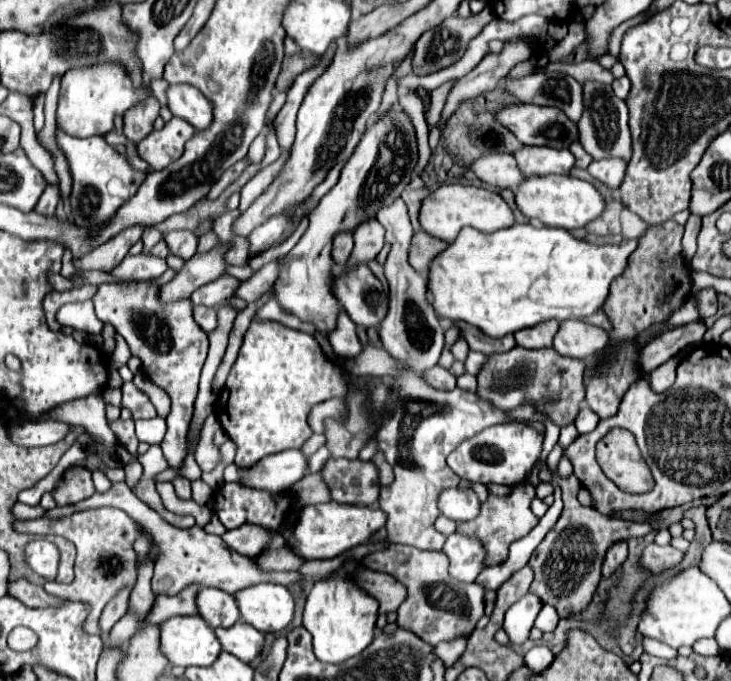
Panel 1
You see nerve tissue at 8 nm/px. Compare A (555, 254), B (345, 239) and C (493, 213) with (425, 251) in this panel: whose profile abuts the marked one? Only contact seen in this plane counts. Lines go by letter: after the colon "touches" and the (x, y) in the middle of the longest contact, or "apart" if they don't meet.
A: touches (435, 257)
B: apart
C: touches (434, 236)

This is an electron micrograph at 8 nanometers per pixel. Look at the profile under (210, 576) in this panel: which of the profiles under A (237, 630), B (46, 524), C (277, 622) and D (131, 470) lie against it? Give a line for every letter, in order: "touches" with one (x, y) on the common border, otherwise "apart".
A: apart
B: touches (97, 507)
C: touches (259, 583)
D: touches (128, 486)

